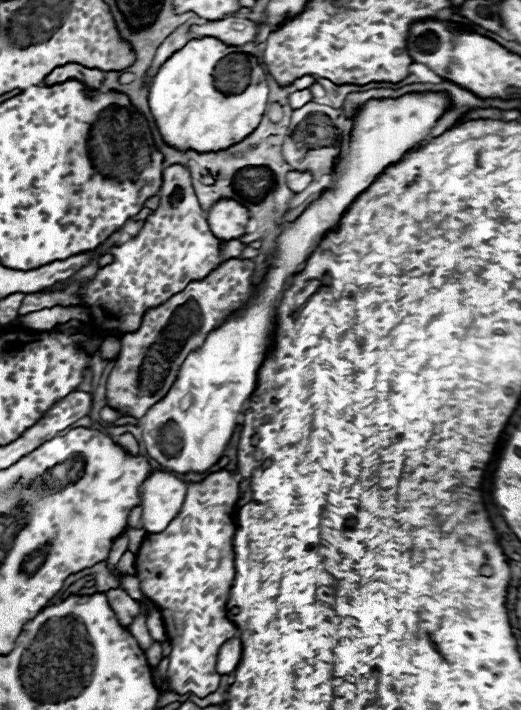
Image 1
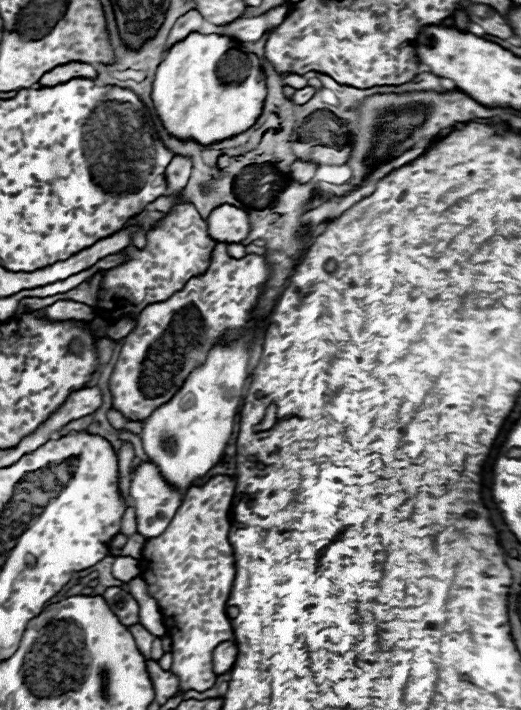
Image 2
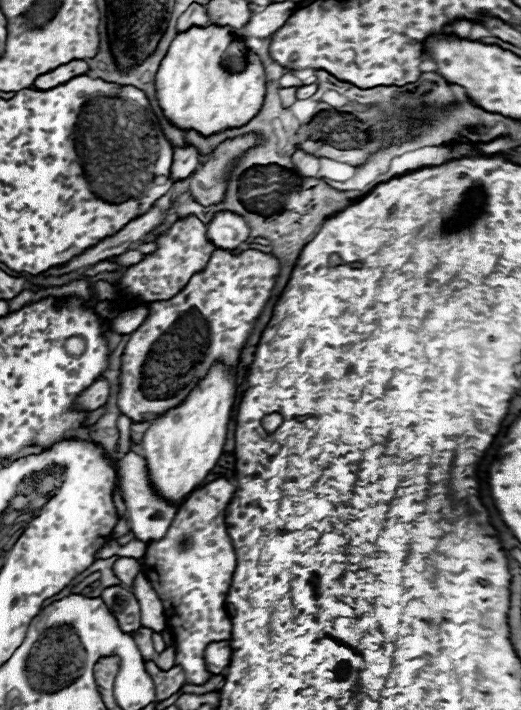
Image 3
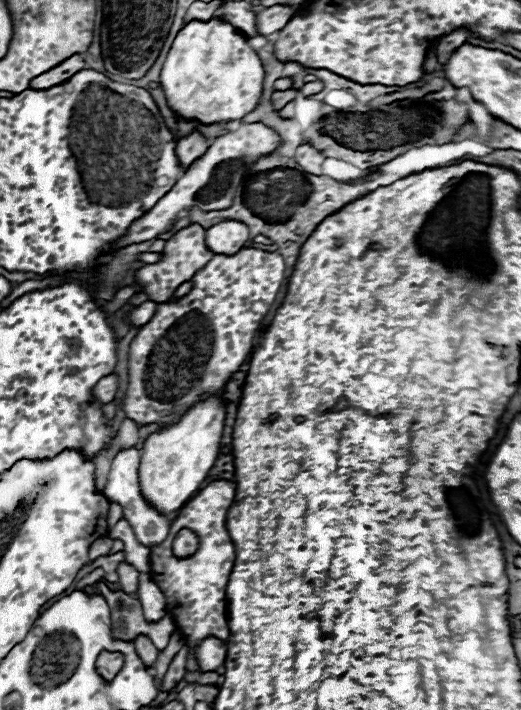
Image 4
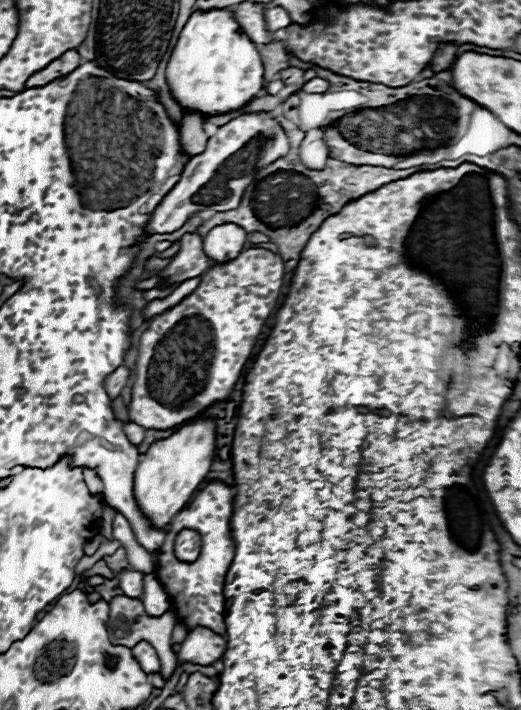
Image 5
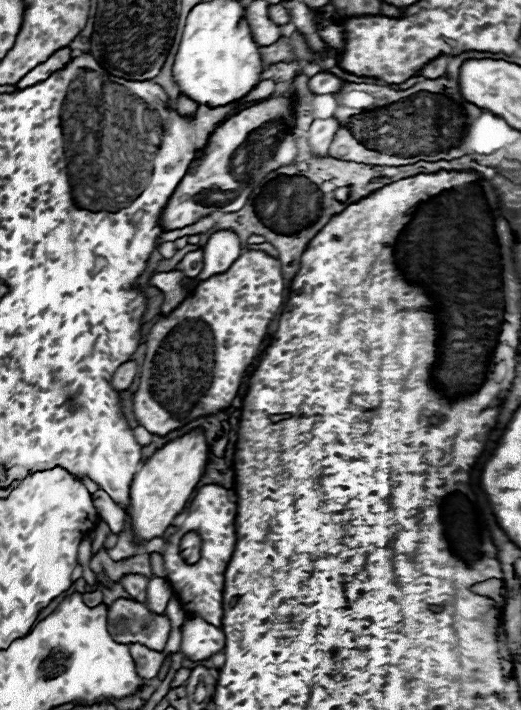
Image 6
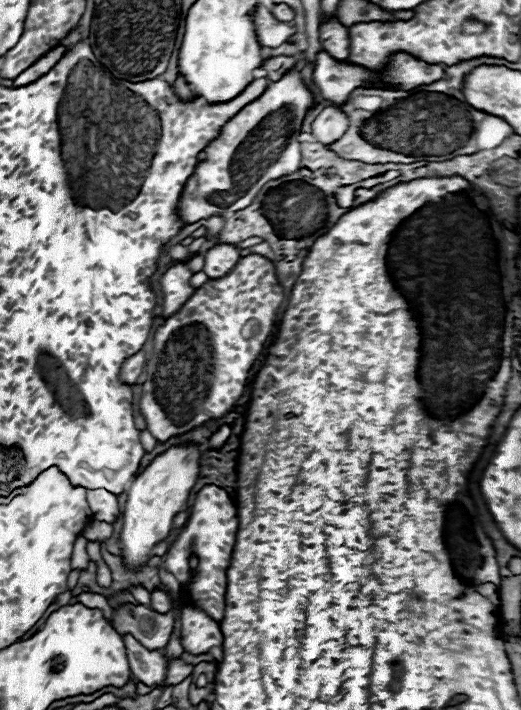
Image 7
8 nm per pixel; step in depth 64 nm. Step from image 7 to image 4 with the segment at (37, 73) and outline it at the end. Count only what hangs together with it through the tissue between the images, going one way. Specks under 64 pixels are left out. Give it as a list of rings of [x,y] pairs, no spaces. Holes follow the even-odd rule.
[[[70,56],[68,60],[64,60],[62,64],[54,66],[52,70],[44,72],[42,76],[36,76],[32,82],[30,82],[30,88],[34,90],[46,90],[46,88],[52,88],[64,80],[68,80],[70,76],[74,76],[76,72],[80,72],[84,68],[84,60],[82,56]]]

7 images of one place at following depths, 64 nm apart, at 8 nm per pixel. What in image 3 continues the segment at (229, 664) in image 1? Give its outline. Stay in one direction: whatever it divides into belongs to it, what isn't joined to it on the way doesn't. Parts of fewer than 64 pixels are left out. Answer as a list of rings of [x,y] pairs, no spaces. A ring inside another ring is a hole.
[[[228,640],[214,642],[206,648],[206,664],[212,674],[220,674],[224,668],[228,668],[230,658],[232,658],[232,648]]]

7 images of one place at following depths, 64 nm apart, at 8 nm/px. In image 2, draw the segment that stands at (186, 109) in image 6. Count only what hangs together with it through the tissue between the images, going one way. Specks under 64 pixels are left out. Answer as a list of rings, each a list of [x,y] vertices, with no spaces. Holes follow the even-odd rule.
[[[174,156],[170,162],[170,168],[166,168],[166,188],[172,196],[178,196],[190,178],[192,172],[192,162],[184,156]]]

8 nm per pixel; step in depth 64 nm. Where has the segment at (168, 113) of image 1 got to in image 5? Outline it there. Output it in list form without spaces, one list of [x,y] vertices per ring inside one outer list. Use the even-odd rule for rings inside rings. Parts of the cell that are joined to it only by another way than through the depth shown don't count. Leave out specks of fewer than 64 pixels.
[[[194,12],[170,54],[166,82],[172,98],[178,100],[184,110],[200,112],[202,116],[216,116],[240,110],[250,100],[258,98],[264,84],[264,66],[254,42],[234,22],[232,12]]]

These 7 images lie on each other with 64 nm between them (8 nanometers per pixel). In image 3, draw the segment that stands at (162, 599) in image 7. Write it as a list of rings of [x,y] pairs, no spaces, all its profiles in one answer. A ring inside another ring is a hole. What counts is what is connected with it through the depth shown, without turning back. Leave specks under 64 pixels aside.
[[[138,574],[134,584],[132,584],[132,592],[140,604],[140,620],[144,628],[150,628],[154,632],[164,632],[166,628],[166,614],[162,608],[160,598],[156,596],[156,592],[152,590],[150,582],[146,580],[144,574]]]

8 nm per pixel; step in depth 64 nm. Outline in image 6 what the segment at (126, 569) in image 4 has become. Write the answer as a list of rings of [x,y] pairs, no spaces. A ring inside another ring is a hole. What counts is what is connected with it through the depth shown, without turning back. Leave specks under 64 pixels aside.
[[[126,574],[120,580],[120,584],[130,594],[132,600],[136,600],[136,602],[144,602],[146,600],[146,584],[148,584],[146,576],[142,576],[142,574]]]

